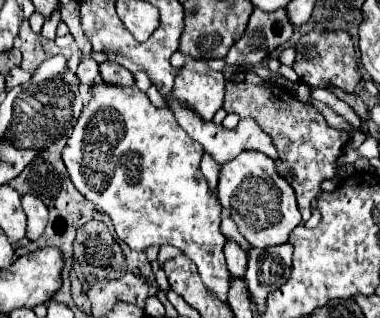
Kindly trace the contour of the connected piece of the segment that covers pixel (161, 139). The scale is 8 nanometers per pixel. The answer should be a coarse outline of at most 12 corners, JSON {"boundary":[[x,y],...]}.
{"boundary":[[99,83],[63,149],[121,241],[181,249],[227,299],[203,147]]}

